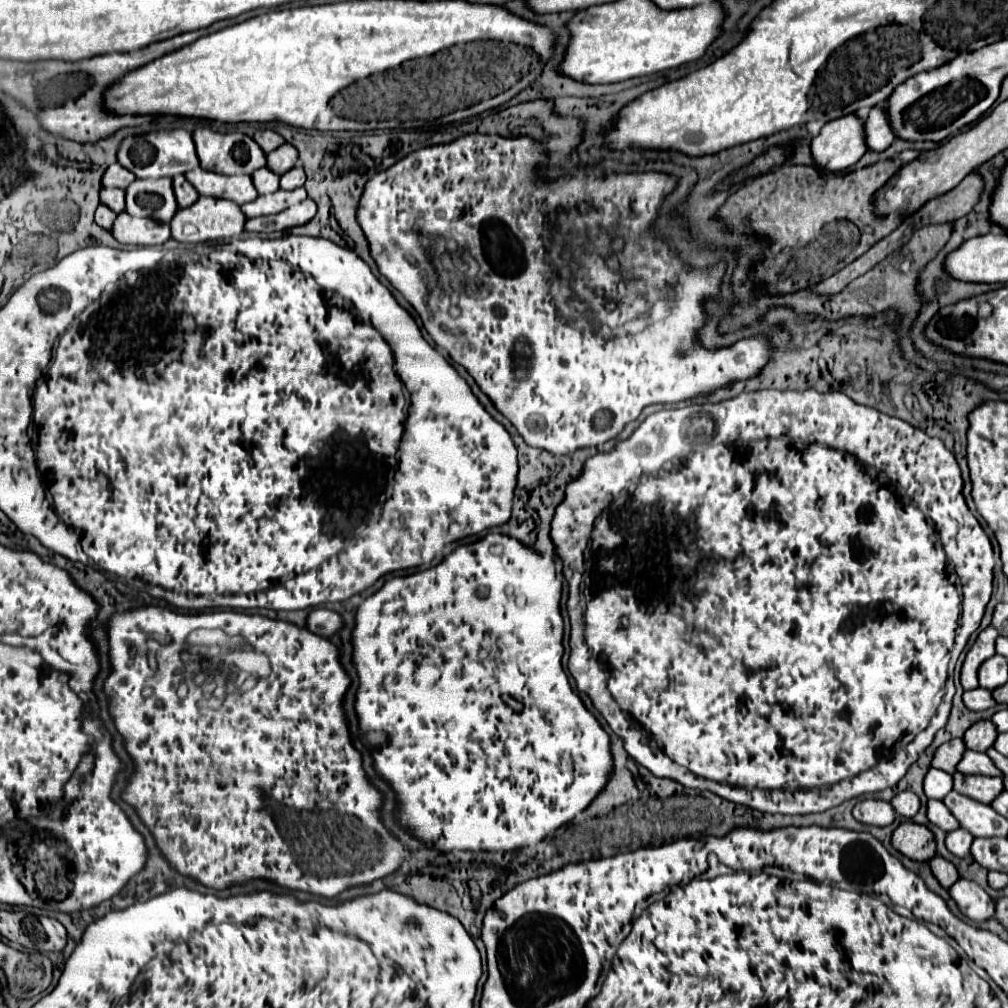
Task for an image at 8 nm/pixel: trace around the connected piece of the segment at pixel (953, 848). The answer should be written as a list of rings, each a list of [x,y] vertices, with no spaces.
[[[957,829],[957,831],[951,831],[947,833],[947,849],[957,855],[957,857],[967,857],[969,851],[971,851],[971,841],[973,841],[973,835],[965,829]]]

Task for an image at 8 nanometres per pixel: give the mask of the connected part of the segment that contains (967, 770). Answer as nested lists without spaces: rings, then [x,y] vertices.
[[[965,751],[963,759],[957,763],[957,771],[963,775],[1001,775],[993,761],[979,751]]]

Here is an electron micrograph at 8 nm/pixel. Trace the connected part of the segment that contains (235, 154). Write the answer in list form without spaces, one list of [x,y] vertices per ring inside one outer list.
[[[197,129],[193,141],[203,169],[225,175],[251,175],[255,169],[265,167],[265,153],[243,133],[221,135],[211,129]]]

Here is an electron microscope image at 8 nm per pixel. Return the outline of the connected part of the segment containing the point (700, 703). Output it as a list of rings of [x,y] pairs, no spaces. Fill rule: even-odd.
[[[761,389],[761,391],[749,391],[749,393],[741,393],[741,395],[737,395],[737,397],[733,397],[733,399],[727,399],[727,401],[721,401],[721,403],[707,403],[707,401],[705,401],[705,403],[693,403],[693,405],[687,405],[687,407],[681,407],[681,409],[661,409],[661,411],[657,411],[657,413],[651,413],[651,415],[649,415],[649,417],[647,417],[647,419],[645,419],[645,421],[643,421],[643,423],[641,423],[641,425],[639,425],[639,427],[637,427],[637,429],[635,429],[635,431],[633,431],[633,433],[631,433],[631,437],[629,437],[629,439],[623,439],[623,441],[617,441],[617,443],[615,443],[615,447],[613,447],[613,449],[611,449],[611,451],[605,451],[605,453],[597,453],[597,455],[593,455],[593,457],[589,457],[589,459],[587,459],[587,461],[585,461],[585,465],[583,465],[583,471],[581,471],[581,475],[579,475],[579,477],[577,477],[577,479],[573,479],[573,481],[571,481],[571,483],[569,483],[569,485],[567,485],[567,489],[565,489],[565,497],[563,497],[563,503],[561,503],[561,505],[559,505],[559,507],[557,507],[557,511],[555,511],[555,517],[553,517],[553,521],[551,521],[551,541],[553,541],[553,547],[555,547],[555,553],[557,553],[557,557],[559,557],[559,559],[561,559],[561,563],[563,563],[563,577],[565,577],[565,579],[567,579],[567,583],[569,583],[569,593],[571,593],[571,595],[569,595],[569,599],[567,599],[567,613],[569,613],[569,619],[571,619],[571,639],[569,639],[569,647],[571,647],[571,655],[569,655],[569,671],[571,671],[571,675],[573,675],[573,679],[575,679],[575,681],[577,681],[577,689],[579,689],[579,691],[581,691],[581,693],[587,693],[587,695],[589,695],[589,699],[591,699],[591,703],[593,703],[593,707],[595,707],[595,709],[597,709],[597,711],[599,711],[599,713],[601,713],[601,715],[603,715],[603,717],[605,717],[605,721],[607,721],[607,723],[609,723],[609,727],[611,727],[611,731],[613,731],[613,733],[615,733],[615,735],[619,735],[619,737],[621,737],[621,739],[623,739],[623,747],[625,747],[625,751],[627,751],[627,753],[629,753],[629,755],[631,755],[631,757],[633,757],[633,759],[635,759],[635,761],[637,761],[637,763],[639,763],[639,765],[643,765],[643,767],[647,767],[647,769],[649,769],[649,771],[651,771],[651,773],[653,773],[653,775],[655,775],[655,777],[665,777],[665,779],[673,779],[673,781],[677,781],[677,783],[681,783],[681,785],[685,785],[685,787],[693,787],[693,789],[707,789],[707,791],[713,791],[713,793],[717,793],[717,795],[719,795],[719,797],[723,797],[723,799],[727,799],[727,801],[733,801],[733,803],[741,803],[741,805],[747,805],[747,807],[751,807],[751,809],[757,809],[757,811],[763,811],[763,813],[783,813],[783,815],[805,815],[805,813],[819,813],[819,811],[825,811],[825,809],[831,809],[831,807],[833,807],[833,805],[839,805],[839,803],[843,803],[843,801],[849,801],[849,799],[853,799],[853,797],[859,797],[859,795],[865,795],[865,793],[873,793],[873,791],[883,791],[883,789],[887,789],[887,787],[893,787],[893,785],[897,785],[897,783],[899,783],[899,779],[901,779],[901,777],[903,777],[903,775],[905,775],[905,773],[907,773],[907,769],[909,769],[909,765],[913,765],[913,763],[915,763],[915,761],[917,761],[917,757],[919,757],[919,753],[921,753],[921,751],[923,751],[923,749],[927,749],[927,747],[929,747],[929,743],[932,743],[932,741],[933,741],[933,739],[934,739],[934,737],[935,737],[935,735],[936,735],[936,733],[937,733],[937,731],[938,731],[938,730],[939,730],[939,729],[941,729],[941,728],[943,728],[943,727],[944,727],[944,726],[945,726],[945,725],[946,725],[946,723],[947,723],[947,720],[948,720],[948,717],[949,717],[949,715],[950,715],[950,712],[951,712],[951,708],[952,708],[952,702],[953,702],[953,697],[954,697],[954,695],[955,695],[955,692],[956,692],[956,688],[955,688],[955,685],[954,685],[954,682],[953,682],[953,679],[952,679],[952,675],[953,675],[953,672],[954,672],[954,668],[955,668],[955,664],[956,664],[956,662],[957,662],[957,660],[958,660],[958,658],[959,658],[959,656],[960,656],[960,654],[961,654],[961,653],[962,653],[962,651],[963,651],[963,650],[964,650],[964,648],[965,648],[965,646],[966,646],[966,644],[967,644],[967,642],[968,642],[968,640],[969,640],[969,637],[970,637],[970,635],[971,635],[971,633],[973,633],[973,631],[975,631],[975,629],[977,629],[977,627],[979,627],[979,623],[981,623],[981,617],[983,617],[983,605],[987,605],[987,603],[989,603],[989,597],[991,597],[991,583],[993,583],[993,565],[995,565],[995,559],[993,559],[993,549],[991,549],[991,541],[989,541],[989,537],[987,537],[987,533],[985,533],[985,531],[983,531],[983,527],[981,527],[981,525],[979,525],[979,521],[977,521],[977,519],[975,519],[975,515],[973,515],[973,513],[971,513],[971,511],[969,511],[969,507],[967,507],[967,503],[965,503],[965,497],[963,497],[963,479],[961,479],[961,470],[960,470],[960,468],[959,468],[959,465],[957,465],[957,461],[955,461],[955,455],[953,455],[953,453],[951,453],[951,451],[949,451],[949,449],[947,449],[947,447],[945,447],[945,445],[943,445],[943,441],[941,441],[941,439],[937,439],[937,437],[929,437],[929,435],[927,435],[927,433],[925,433],[925,431],[921,431],[921,429],[915,429],[915,427],[913,427],[913,425],[909,425],[909,423],[907,423],[907,421],[903,421],[903,419],[897,419],[897,417],[891,417],[891,415],[885,415],[885,413],[881,413],[881,411],[877,411],[877,409],[873,409],[873,407],[865,407],[865,405],[859,405],[859,403],[855,403],[855,401],[851,401],[851,399],[849,399],[849,397],[847,397],[847,395],[845,395],[845,393],[817,393],[817,391],[813,391],[813,389],[809,389],[809,391],[789,391],[789,393],[777,393],[777,389]],[[581,577],[583,577],[583,585],[585,585],[585,587],[583,587],[583,589],[585,589],[585,599],[583,599],[583,589],[579,589],[579,583],[581,583]]]

